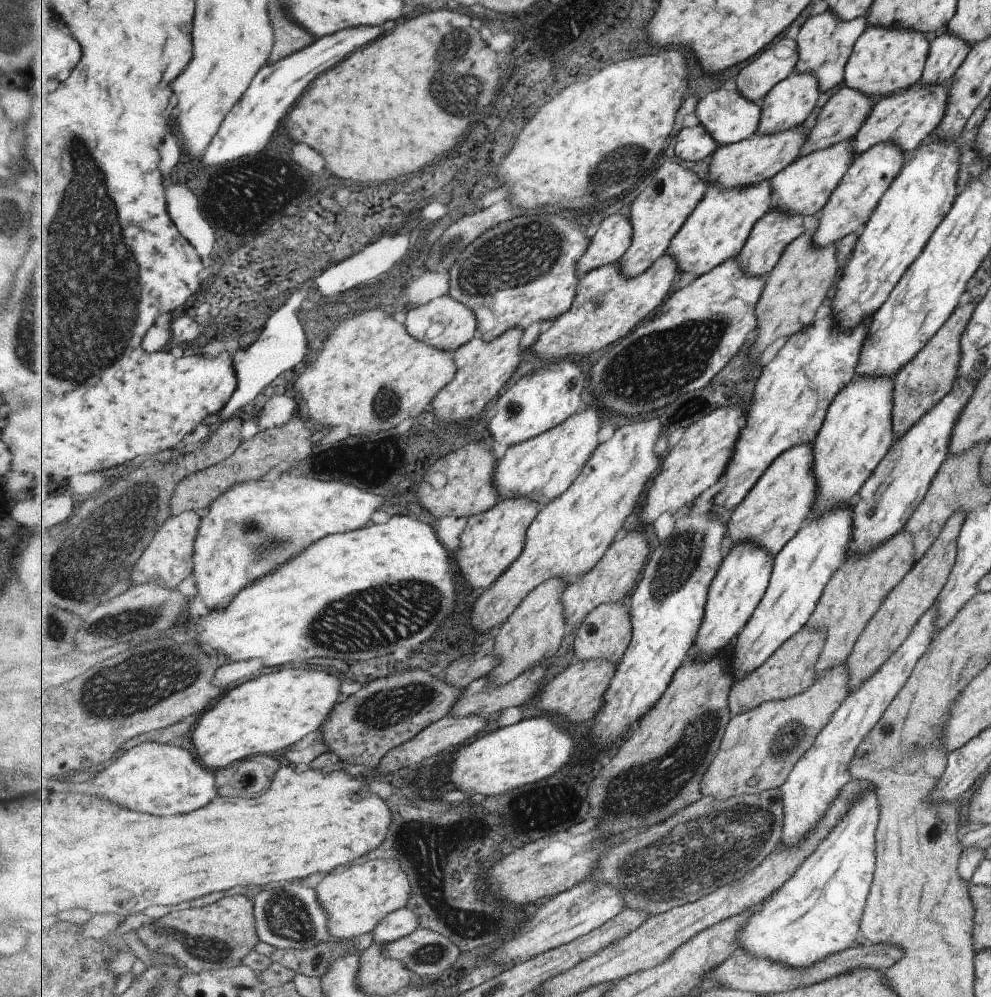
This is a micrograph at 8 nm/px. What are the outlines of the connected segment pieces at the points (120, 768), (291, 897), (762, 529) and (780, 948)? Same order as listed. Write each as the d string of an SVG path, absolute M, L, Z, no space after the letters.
M145 742L120 752L120 756L95 769L95 779L78 786L86 795L111 799L127 809L154 816L188 814L209 805L219 794L216 772L210 770L192 750L182 746Z
M284 882L276 888L262 891L255 898L257 929L259 937L276 949L310 949L324 941L345 943L330 934L330 915L318 898L314 886Z
M814 441L801 444L784 453L751 490L737 511L728 518L726 558L732 552L732 548L743 543L754 543L763 547L776 558L787 548L787 544L800 534L800 529L811 516L816 497L819 496L816 494L816 480L813 477L813 444Z
M877 788L866 789L853 802L800 870L748 919L739 932L740 951L796 969L810 969L830 954L857 944L875 871L875 834L881 814Z

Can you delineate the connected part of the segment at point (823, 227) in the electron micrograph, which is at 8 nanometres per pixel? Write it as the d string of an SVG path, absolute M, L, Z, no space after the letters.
M880 143L856 156L840 180L840 186L828 197L827 204L815 214L816 228L811 236L815 247L826 249L827 246L842 241L850 233L860 230L892 181L899 175L903 165L903 151L892 143Z

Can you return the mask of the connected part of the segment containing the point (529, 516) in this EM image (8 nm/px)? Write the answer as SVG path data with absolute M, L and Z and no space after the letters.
M527 498L502 500L491 511L469 518L462 546L455 553L457 570L470 590L490 589L507 572L527 548L527 532L534 524L542 506Z

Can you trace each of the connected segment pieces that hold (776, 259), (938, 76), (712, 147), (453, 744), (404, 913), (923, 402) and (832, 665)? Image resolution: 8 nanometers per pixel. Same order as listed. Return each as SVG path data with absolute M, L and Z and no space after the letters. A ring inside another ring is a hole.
M774 206L771 211L763 218L762 221L756 225L753 234L748 240L747 245L740 253L739 263L743 270L750 276L768 277L769 274L779 265L784 253L790 245L794 245L796 240L804 234L803 218L801 215L789 217L781 213L779 209Z
M951 34L941 36L930 43L925 69L918 83L923 87L949 84L954 73L968 56L970 46Z
M702 124L682 130L676 139L675 158L686 162L702 162L720 148L711 131Z
M450 715L444 717L438 722L432 723L432 726L429 726L427 729L424 729L422 733L416 735L416 738L413 738L411 741L396 747L394 750L391 750L388 753L388 757L384 757L384 760L376 766L380 775L390 774L395 770L400 768L408 767L418 767L418 764L424 764L426 760L430 758L436 758L440 754L447 753L450 750L452 753L455 750L459 750L464 745L471 743L484 728L486 728L486 720L483 716L472 715L467 717L455 717ZM396 764L400 764L399 767L396 767Z
M404 907L389 914L372 932L376 943L388 945L420 929L421 920L410 908Z
M975 304L957 308L950 318L936 331L926 346L898 373L892 393L892 428L894 441L910 430L929 410L932 410L954 386L960 358L959 338L964 332Z
M902 530L872 553L848 554L843 566L831 578L822 600L819 601L818 608L806 624L811 631L823 631L826 638L822 656L816 661L814 668L816 681L826 677L832 669L838 669L840 665L845 664L866 625L875 616L893 588L901 584L901 580L913 567L914 553L911 534Z

